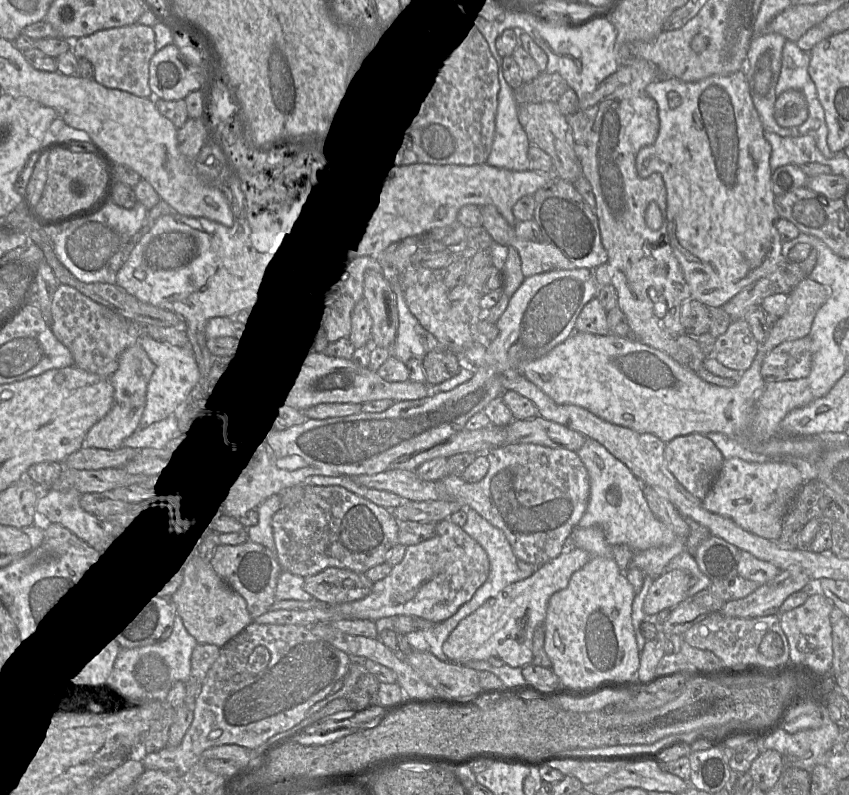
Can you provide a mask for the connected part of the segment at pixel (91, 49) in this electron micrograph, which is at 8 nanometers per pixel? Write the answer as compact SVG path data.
M138 23L99 30L72 41L77 58L85 58L94 66L94 80L104 87L118 89L142 98L153 98L149 86L149 64L156 53L153 27Z

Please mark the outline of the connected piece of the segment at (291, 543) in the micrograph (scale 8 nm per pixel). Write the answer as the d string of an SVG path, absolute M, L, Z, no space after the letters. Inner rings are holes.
M303 484L304 497L297 505L281 507L272 518L273 537L277 560L283 571L302 577L336 567L365 573L373 566L386 562L393 547L398 543L399 521L388 511L347 489L337 486Z

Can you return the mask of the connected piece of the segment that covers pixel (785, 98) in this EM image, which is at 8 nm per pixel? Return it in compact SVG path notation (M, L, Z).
M789 89L777 96L774 104L774 118L782 127L798 127L808 118L808 106L804 95Z

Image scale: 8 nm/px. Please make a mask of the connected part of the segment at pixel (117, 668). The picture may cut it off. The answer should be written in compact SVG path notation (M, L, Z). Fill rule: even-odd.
M176 615L172 632L167 639L152 645L118 650L107 683L119 691L120 695L124 695L133 702L159 701L165 703L175 682L181 681L187 684L190 679L191 655L197 644L195 638L186 630L180 616Z

